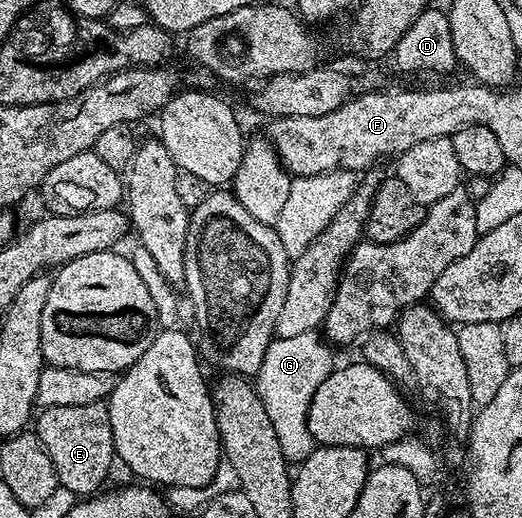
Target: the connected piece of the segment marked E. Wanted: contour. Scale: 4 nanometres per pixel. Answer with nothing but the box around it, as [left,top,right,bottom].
[35,403,115,497]

